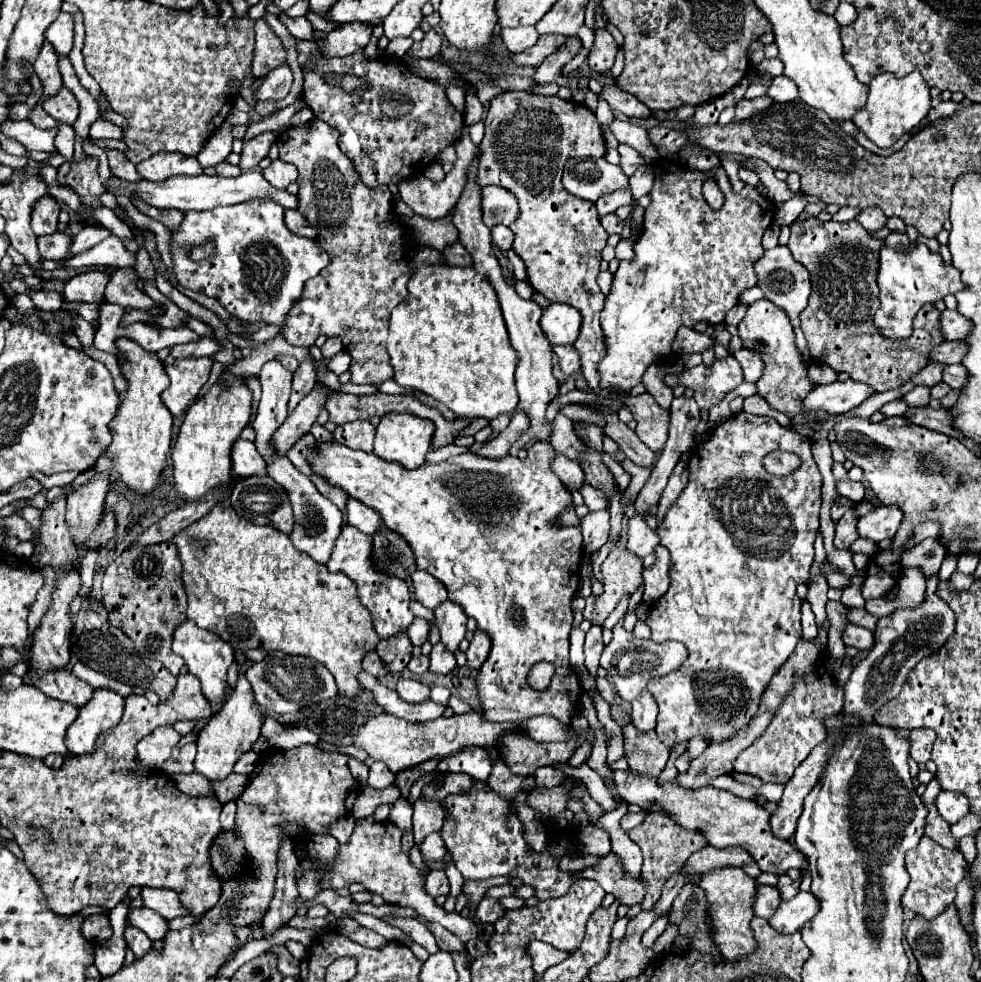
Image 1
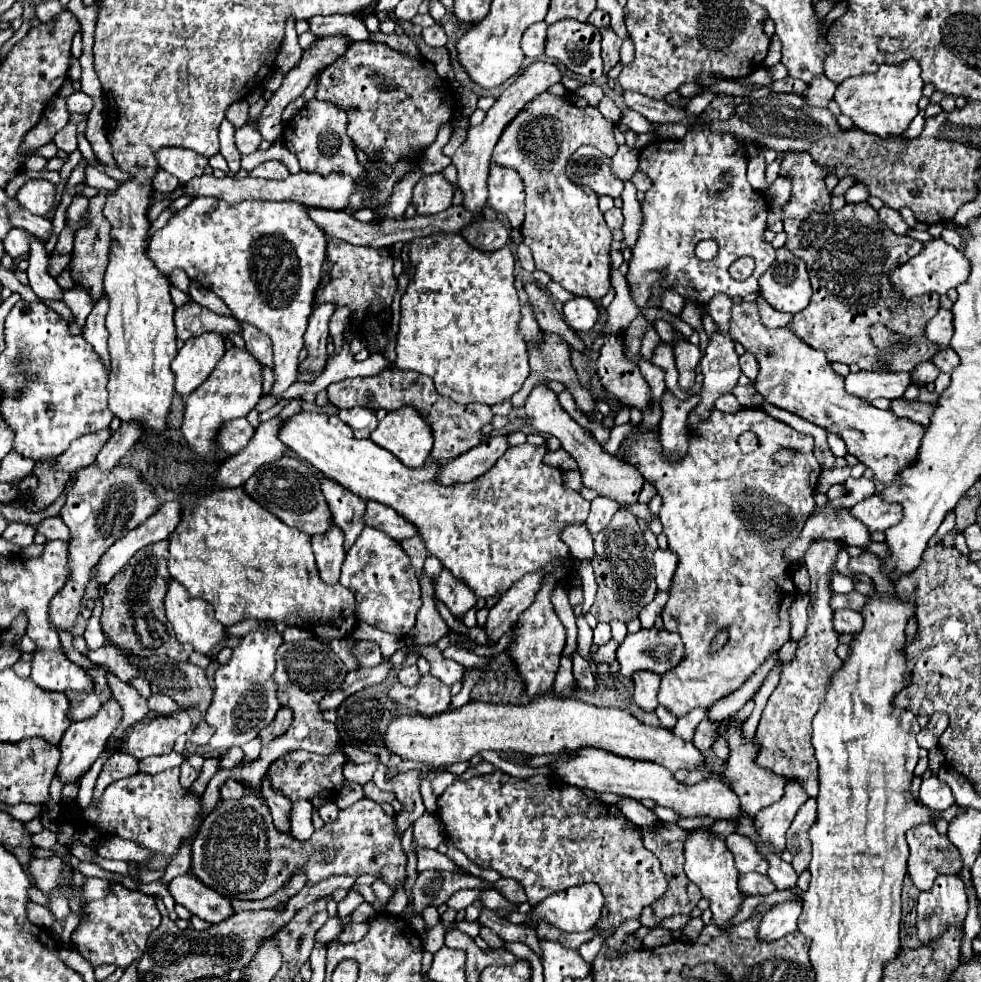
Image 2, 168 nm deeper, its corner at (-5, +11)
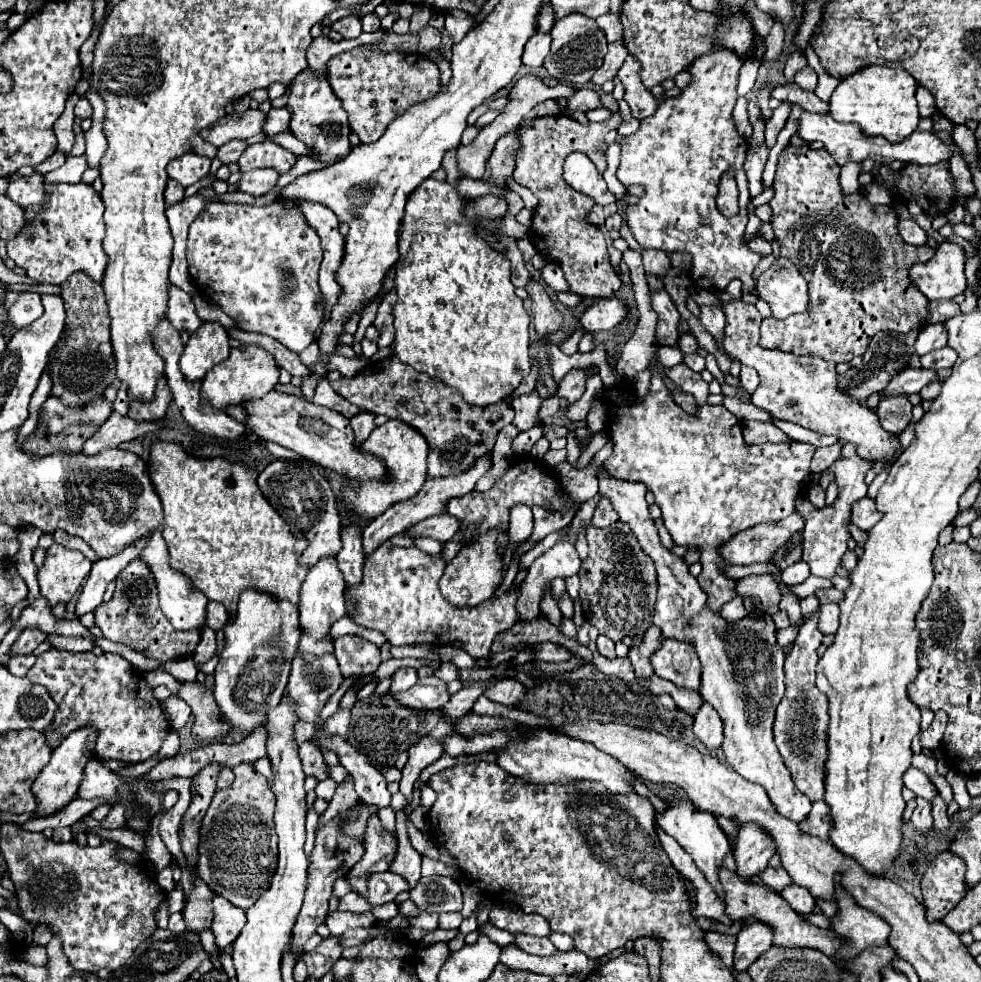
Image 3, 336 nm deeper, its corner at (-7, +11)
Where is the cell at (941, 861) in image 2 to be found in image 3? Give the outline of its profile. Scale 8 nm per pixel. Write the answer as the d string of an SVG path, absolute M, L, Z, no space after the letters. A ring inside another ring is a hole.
M916 798L916 810L914 810L910 822L912 822L918 830L922 830L922 832L926 832L926 830L932 828L932 814L930 814L930 810L932 810L932 804L930 804L928 800Z

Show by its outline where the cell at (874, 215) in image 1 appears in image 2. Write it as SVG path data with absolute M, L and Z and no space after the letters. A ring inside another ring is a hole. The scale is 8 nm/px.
M882 206L882 208L878 210L878 214L880 214L880 220L882 220L892 232L896 232L896 234L906 234L906 232L908 232L908 226L904 224L904 220L902 220L902 216L900 216L898 210L892 210L892 208Z

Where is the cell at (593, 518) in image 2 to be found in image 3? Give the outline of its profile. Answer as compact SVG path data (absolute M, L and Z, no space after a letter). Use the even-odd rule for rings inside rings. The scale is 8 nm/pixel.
M600 498L598 506L594 510L594 516L592 516L592 526L596 526L596 528L608 528L616 520L618 520L618 516L616 516L616 510L612 508L610 500L608 498Z

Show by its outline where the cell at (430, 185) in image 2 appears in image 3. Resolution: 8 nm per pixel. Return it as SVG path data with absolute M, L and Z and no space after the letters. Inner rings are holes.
M424 180L408 198L400 232L400 258L396 262L394 352L400 362L452 384L474 406L488 406L508 398L530 372L528 326L530 316L510 282L510 262L492 250L476 232L476 224L464 216L464 202L448 182Z

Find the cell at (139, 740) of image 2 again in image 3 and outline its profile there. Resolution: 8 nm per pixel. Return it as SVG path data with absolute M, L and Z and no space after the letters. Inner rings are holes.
M50 648L38 656L26 678L32 684L44 686L58 704L52 724L44 730L44 738L50 748L58 748L60 742L76 728L88 726L94 728L98 736L92 750L94 758L136 764L152 758L170 730L160 702L152 696L152 688L146 684L144 674L134 670L130 662L118 654L104 652L102 656L96 656L92 652L74 654Z

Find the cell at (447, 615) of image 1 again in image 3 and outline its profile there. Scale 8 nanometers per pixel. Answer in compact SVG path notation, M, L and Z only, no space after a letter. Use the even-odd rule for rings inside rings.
M484 532L484 536L478 536L472 544L464 546L456 558L448 562L444 576L440 578L440 592L458 608L476 606L492 598L492 594L502 584L502 572L504 558L500 556L500 544L496 544L496 532Z

